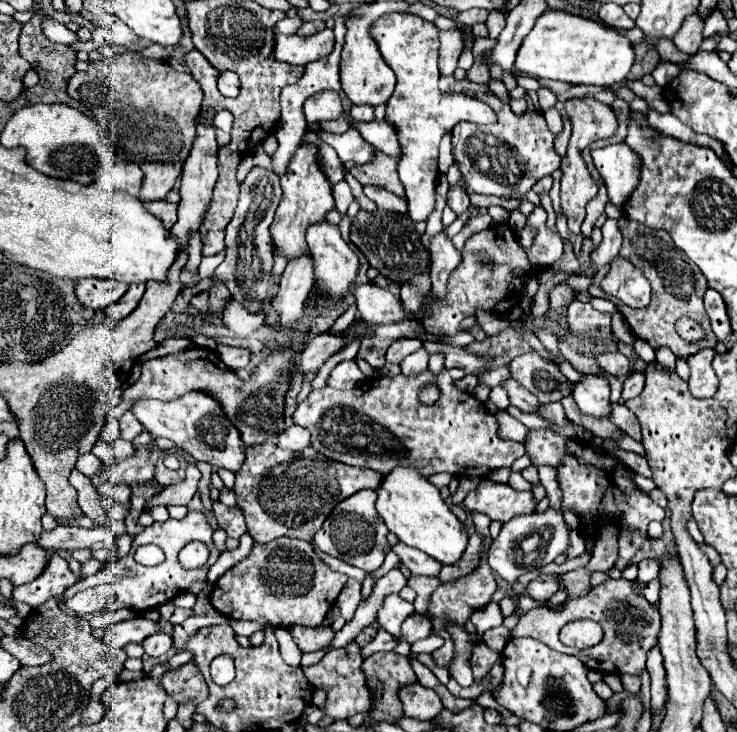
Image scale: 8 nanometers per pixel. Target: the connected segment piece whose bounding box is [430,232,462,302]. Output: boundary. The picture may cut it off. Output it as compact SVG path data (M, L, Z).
M440 232L440 234L436 234L432 238L430 258L432 258L432 270L430 270L430 276L432 276L432 292L436 294L436 300L438 302L444 302L448 278L456 270L456 266L460 264L462 256L454 248L454 244L444 236L444 232Z

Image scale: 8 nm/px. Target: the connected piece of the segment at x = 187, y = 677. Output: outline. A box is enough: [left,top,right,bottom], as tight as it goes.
[162,662,208,704]

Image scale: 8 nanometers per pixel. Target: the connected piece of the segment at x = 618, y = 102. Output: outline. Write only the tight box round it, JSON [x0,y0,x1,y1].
[609,98,630,144]

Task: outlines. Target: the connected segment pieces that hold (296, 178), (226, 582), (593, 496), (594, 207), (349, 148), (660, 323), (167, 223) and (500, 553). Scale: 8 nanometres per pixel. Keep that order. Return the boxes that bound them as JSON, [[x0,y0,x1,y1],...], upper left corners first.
[[270,144,334,260],[210,538,348,628],[524,428,664,570],[582,186,608,238],[316,130,372,164],[616,216,716,360],[144,200,176,228],[488,508,570,584]]

